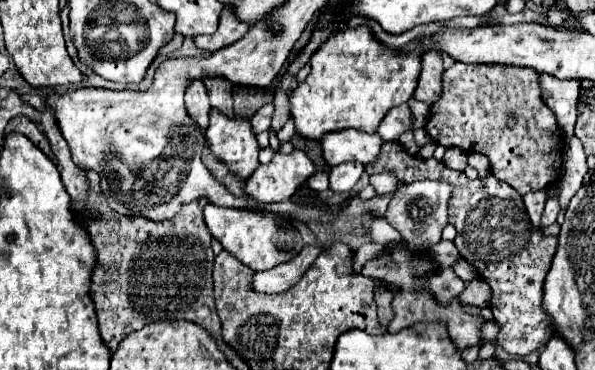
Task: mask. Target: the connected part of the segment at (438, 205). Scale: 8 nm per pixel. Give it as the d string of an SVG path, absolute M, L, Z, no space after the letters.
M420 180L412 184L400 184L396 194L392 196L386 220L402 234L402 240L416 246L416 248L432 248L440 242L442 228L448 224L448 200L450 200L450 184L434 182L434 180Z

